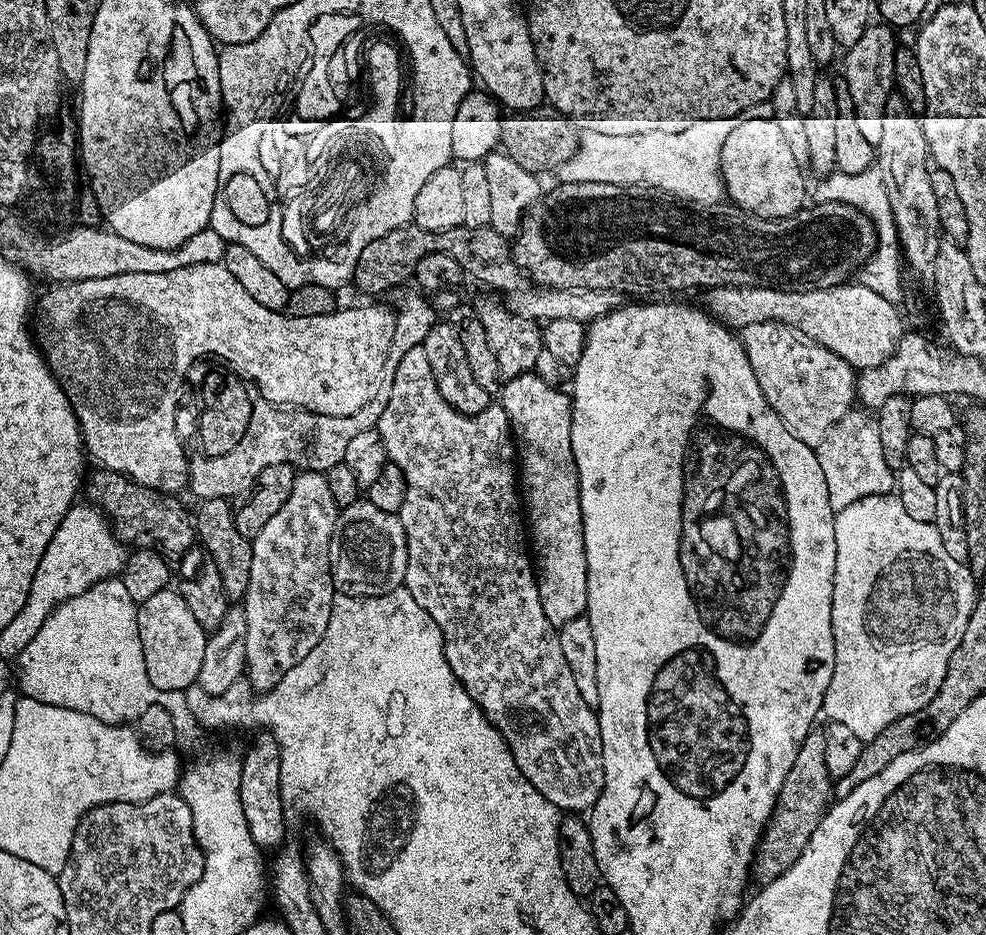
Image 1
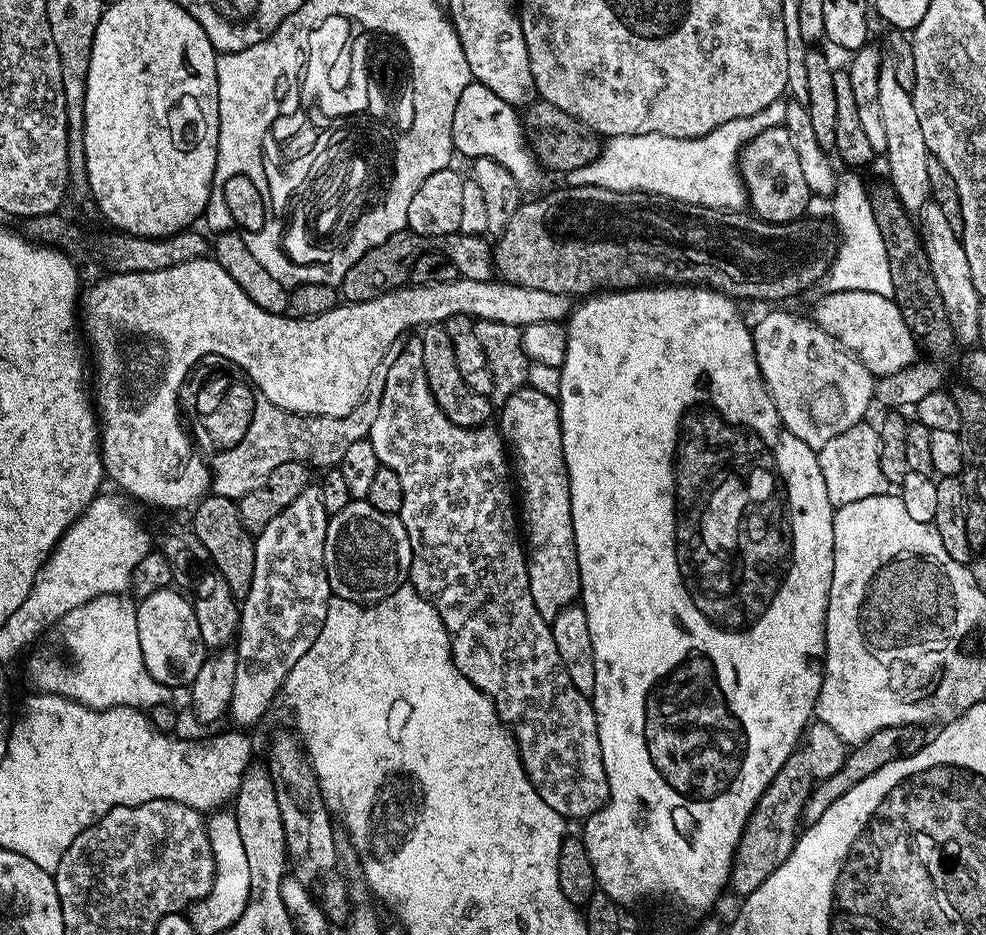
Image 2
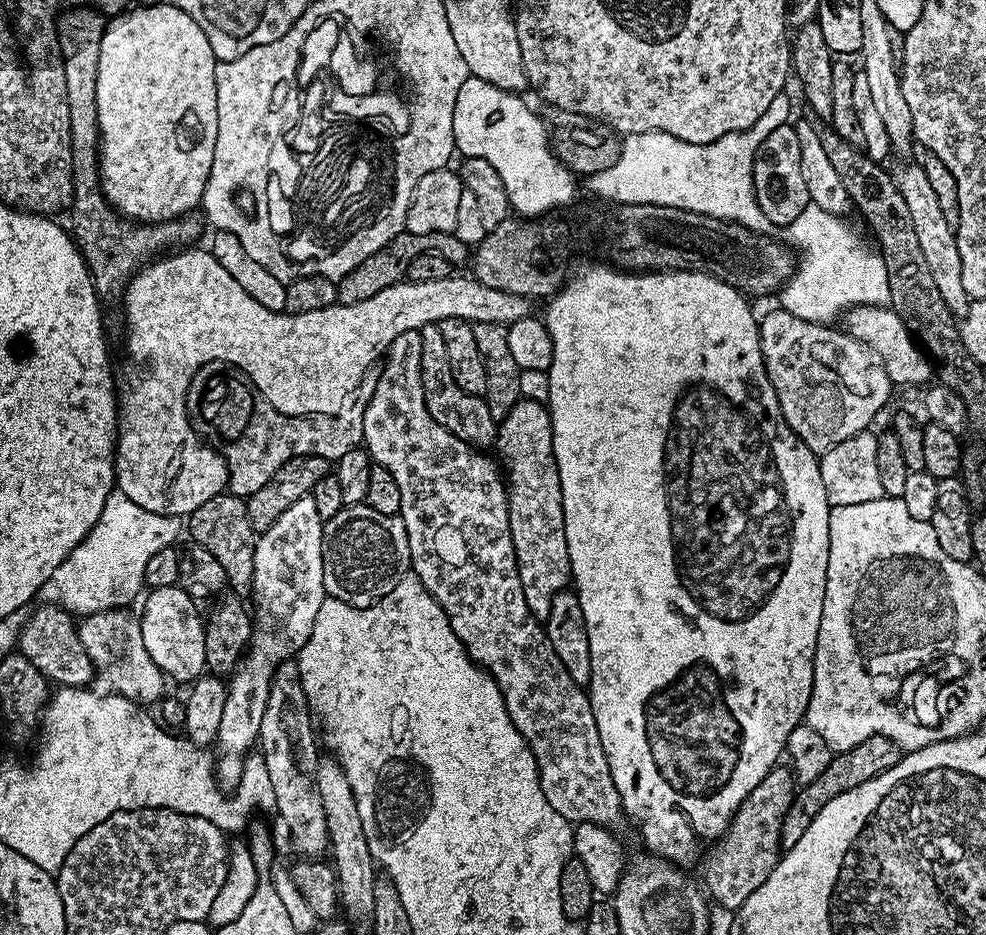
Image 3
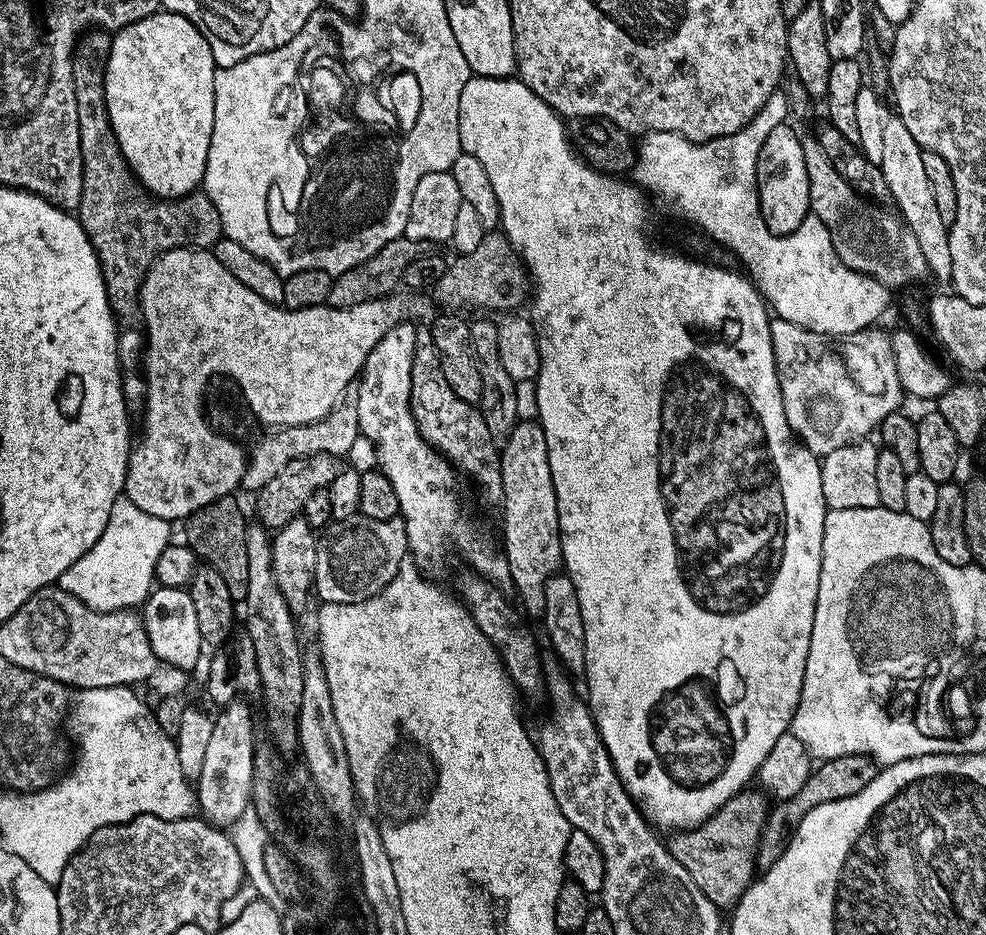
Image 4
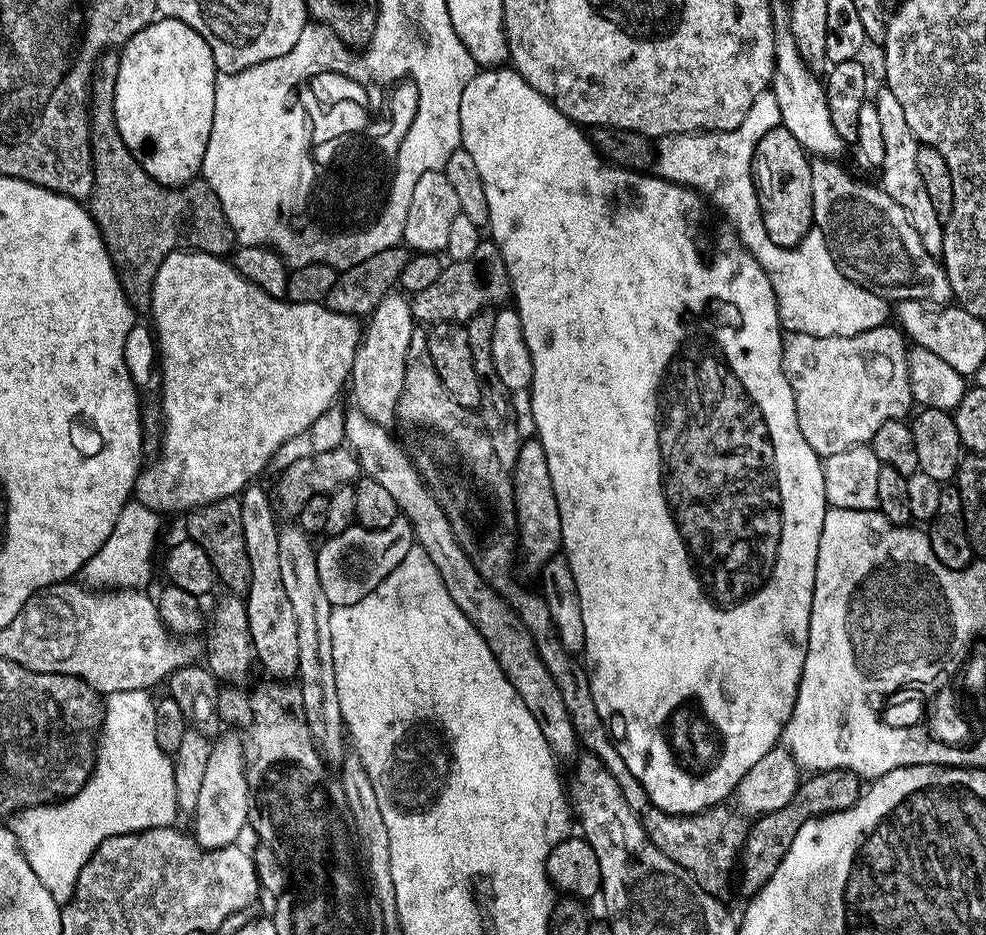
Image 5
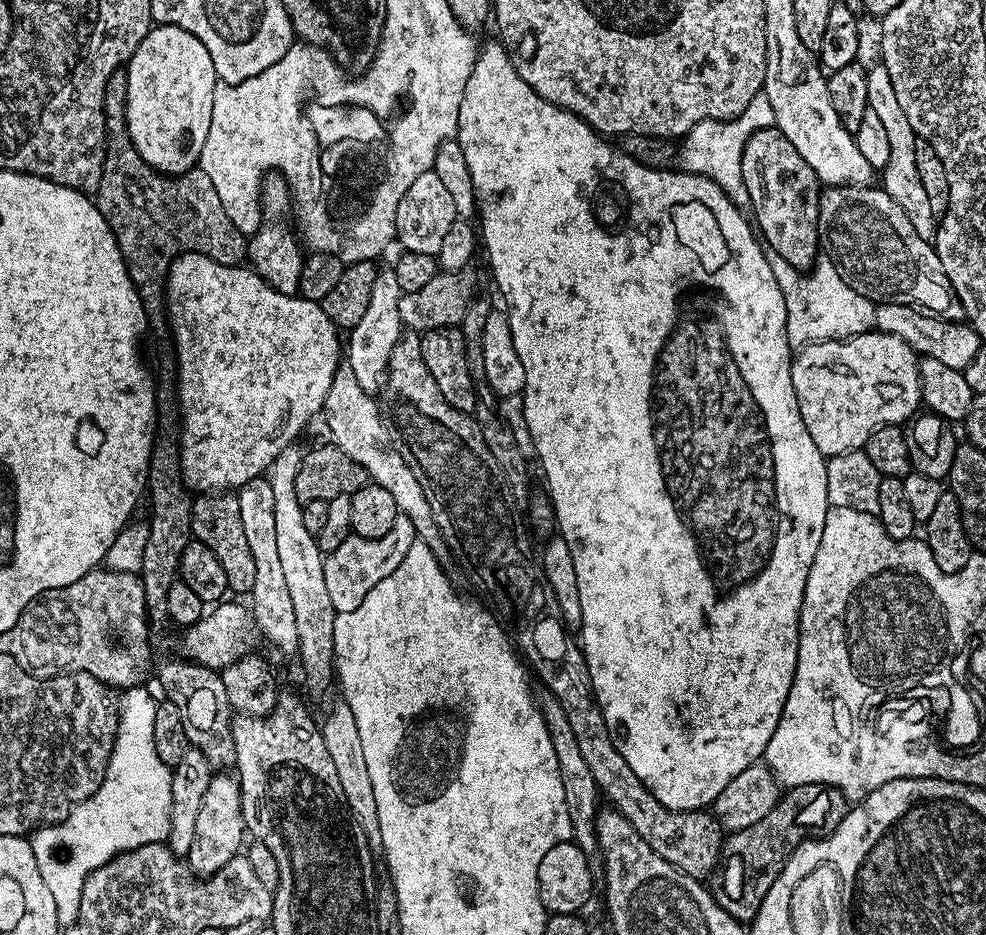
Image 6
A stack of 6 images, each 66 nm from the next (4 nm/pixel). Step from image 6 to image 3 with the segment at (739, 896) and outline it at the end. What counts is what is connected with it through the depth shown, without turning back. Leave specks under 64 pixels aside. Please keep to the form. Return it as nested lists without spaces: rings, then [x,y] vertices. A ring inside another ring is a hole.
[[[874,734],[865,740],[858,740],[849,752],[836,752],[832,761],[814,778],[814,782],[803,785],[797,791],[796,797],[792,799],[790,810],[786,810],[786,818],[782,828],[782,844],[785,849],[790,849],[806,834],[806,826],[810,826],[812,817],[830,802],[830,798],[838,798],[846,790],[854,790],[854,786],[862,786],[862,782],[870,782],[880,772],[885,772],[892,764],[897,764],[902,755],[901,749],[895,747],[892,741],[887,740],[885,736]]]

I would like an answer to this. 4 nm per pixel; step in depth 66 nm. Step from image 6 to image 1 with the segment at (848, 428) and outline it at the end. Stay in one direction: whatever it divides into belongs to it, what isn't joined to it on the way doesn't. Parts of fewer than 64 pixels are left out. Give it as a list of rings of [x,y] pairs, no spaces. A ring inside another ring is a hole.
[[[754,322],[739,329],[738,335],[766,402],[770,402],[778,418],[802,442],[820,444],[839,425],[840,419],[853,411],[857,403],[857,373],[842,358],[826,350],[826,346],[807,340],[782,322]]]

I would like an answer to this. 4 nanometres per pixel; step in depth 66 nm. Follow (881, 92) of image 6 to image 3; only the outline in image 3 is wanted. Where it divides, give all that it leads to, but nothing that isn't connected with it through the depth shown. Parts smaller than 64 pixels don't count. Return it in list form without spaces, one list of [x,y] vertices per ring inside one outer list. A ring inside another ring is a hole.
[[[919,163],[902,165],[900,169],[895,169],[894,177],[898,190],[902,192],[903,198],[906,198],[911,221],[914,222],[915,235],[922,246],[926,263],[930,266],[931,278],[934,278],[947,308],[956,314],[963,313],[970,303],[970,297],[966,294],[966,286],[962,284],[962,257],[958,254],[955,227],[946,222],[946,217],[942,215],[938,197],[934,195],[934,190]]]

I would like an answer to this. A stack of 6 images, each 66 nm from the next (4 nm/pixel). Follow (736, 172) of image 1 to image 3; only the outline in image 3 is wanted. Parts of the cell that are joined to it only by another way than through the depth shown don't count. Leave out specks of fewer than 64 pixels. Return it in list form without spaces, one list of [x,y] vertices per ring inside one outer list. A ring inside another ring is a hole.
[[[781,122],[766,138],[762,151],[757,155],[752,171],[754,190],[762,214],[770,218],[773,226],[787,226],[799,221],[802,210],[810,203],[806,178],[802,178],[802,154],[798,150],[798,134],[791,123]]]

